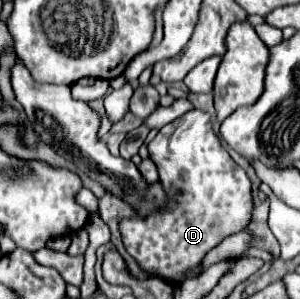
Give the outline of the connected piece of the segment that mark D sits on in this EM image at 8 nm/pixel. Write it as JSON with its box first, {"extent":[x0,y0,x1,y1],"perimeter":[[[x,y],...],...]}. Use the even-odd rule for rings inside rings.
{"extent":[120,109,252,283],"perimeter":[[[192,109],[186,115],[174,119],[172,123],[164,125],[154,141],[148,145],[150,157],[160,169],[160,181],[168,191],[170,205],[166,211],[154,213],[148,219],[124,219],[120,223],[122,239],[128,253],[148,271],[156,273],[160,279],[174,283],[184,279],[184,271],[194,269],[200,259],[216,247],[224,237],[242,231],[250,221],[252,213],[252,195],[250,195],[250,179],[242,167],[238,167],[228,151],[220,145],[220,139],[212,131],[212,117],[200,109]]]}

